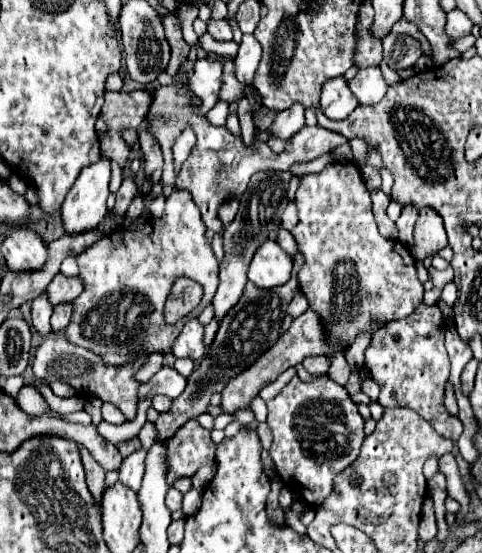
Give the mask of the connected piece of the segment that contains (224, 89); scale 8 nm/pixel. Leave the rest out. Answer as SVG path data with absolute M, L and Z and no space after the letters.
M209 54L211 60L221 60L225 70L223 70L223 86L221 86L221 92L219 92L219 100L221 102L239 102L241 98L245 98L245 92L243 92L243 84L237 82L233 70L235 70L235 64L233 64L233 58L221 58L217 54Z

